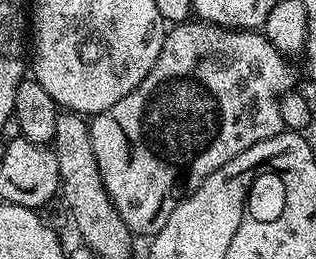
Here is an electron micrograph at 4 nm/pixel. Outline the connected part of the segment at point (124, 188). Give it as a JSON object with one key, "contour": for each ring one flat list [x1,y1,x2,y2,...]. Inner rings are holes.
{"contour":[[185,22,169,27,162,42,162,50,158,54,158,62,154,62,150,74,146,74,146,78,142,78,142,82,139,82,138,86,134,87,134,90,130,90,124,98,119,98,116,105,93,115,88,125,90,142,94,142,94,158,98,158,98,170,102,174,102,182,106,186,122,222,126,222,128,229,137,237,151,238,155,236,158,230,162,230,162,226,166,226,166,218,170,218,170,214,177,208,180,201,188,193,194,191,202,181,210,178,210,174,214,174,214,170,226,166,226,162,230,162,230,158,238,158,238,154,242,154,242,150,250,150,250,146,254,146,266,138,274,138,279,132,285,131,282,114,279,113,280,97,285,92,291,92,297,87,296,76,292,73,291,66,288,65,291,64,289,57,279,52,264,37,263,31,220,28,217,24,203,22,192,23]]}

